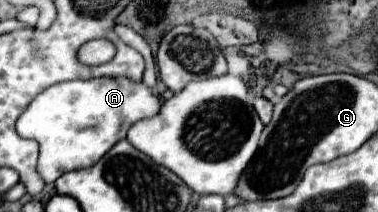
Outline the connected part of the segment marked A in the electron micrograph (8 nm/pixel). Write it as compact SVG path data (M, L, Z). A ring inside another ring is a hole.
M124 76L60 82L34 98L18 118L16 132L40 144L38 172L46 184L52 184L70 170L96 164L118 140L126 138L134 122L156 116L158 108L162 108L162 102L154 88L148 88L144 82L126 80Z

